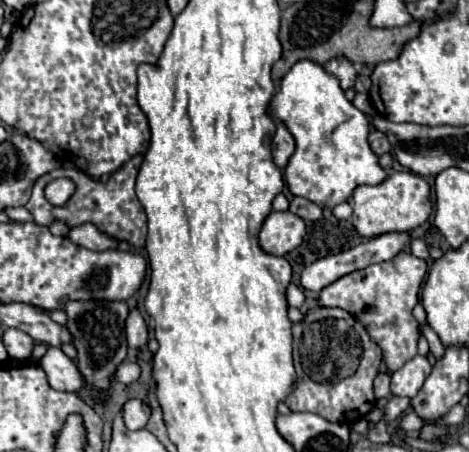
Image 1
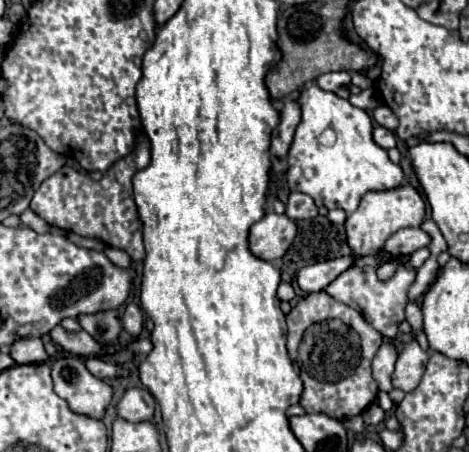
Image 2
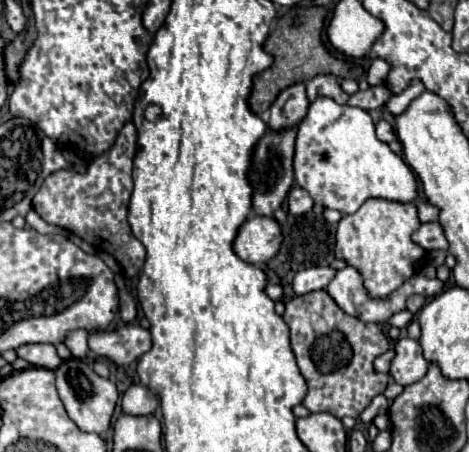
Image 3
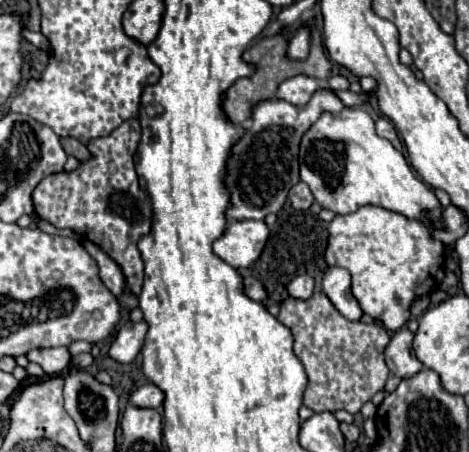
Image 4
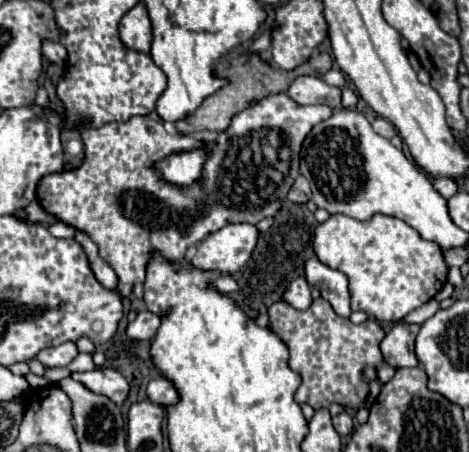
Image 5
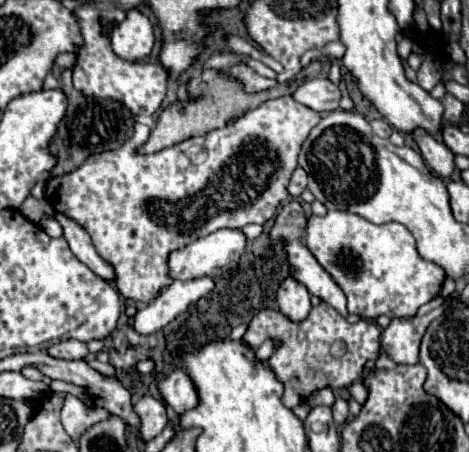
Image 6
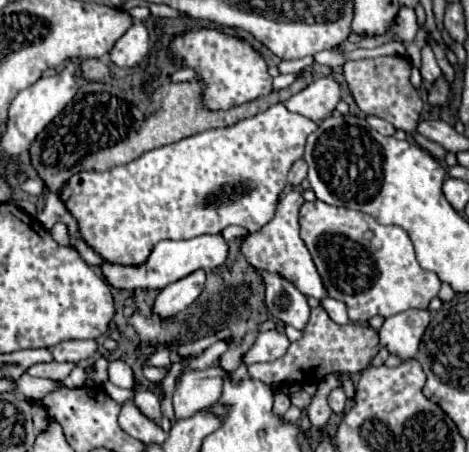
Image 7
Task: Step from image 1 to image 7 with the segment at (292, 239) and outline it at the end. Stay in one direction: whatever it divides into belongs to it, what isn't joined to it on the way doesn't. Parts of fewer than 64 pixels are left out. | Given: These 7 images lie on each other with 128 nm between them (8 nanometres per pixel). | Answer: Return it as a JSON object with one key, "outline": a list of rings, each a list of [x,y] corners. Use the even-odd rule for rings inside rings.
{"outline":[[[204,234],[196,236],[192,240],[164,240],[156,244],[152,250],[152,256],[144,266],[118,266],[104,262],[102,264],[102,274],[108,280],[110,286],[120,288],[120,290],[162,290],[164,286],[196,272],[196,270],[214,270],[224,266],[228,258],[228,242],[222,238],[222,234]]]}

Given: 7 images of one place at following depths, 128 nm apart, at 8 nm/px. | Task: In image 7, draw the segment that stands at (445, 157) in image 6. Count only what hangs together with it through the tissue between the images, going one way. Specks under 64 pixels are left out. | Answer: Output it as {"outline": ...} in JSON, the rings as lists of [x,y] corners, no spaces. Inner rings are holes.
{"outline":[[[382,56],[382,58],[374,58],[374,60],[348,62],[346,64],[346,82],[348,82],[348,88],[350,88],[358,108],[362,112],[388,120],[396,128],[410,134],[416,140],[416,144],[420,148],[424,148],[428,154],[432,154],[438,162],[444,162],[446,150],[440,144],[424,138],[416,130],[420,112],[422,112],[422,100],[420,100],[416,88],[410,84],[410,62],[406,58],[402,58],[402,56]]]}

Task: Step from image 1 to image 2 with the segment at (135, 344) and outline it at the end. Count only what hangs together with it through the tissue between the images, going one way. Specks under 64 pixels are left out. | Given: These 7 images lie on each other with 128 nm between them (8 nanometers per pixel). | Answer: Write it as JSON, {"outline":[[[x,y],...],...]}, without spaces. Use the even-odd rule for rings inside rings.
{"outline":[[[136,304],[126,306],[126,312],[122,316],[122,326],[130,336],[134,336],[134,338],[140,336],[140,332],[142,332],[142,310],[140,310],[140,306],[136,306]]]}

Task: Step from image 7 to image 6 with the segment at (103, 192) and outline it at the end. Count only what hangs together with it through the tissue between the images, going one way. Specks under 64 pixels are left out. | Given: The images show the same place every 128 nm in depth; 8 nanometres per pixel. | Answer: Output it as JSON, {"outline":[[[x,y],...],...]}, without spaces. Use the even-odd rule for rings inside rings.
{"outline":[[[280,96],[280,98],[274,98],[274,100],[266,100],[264,104],[260,104],[258,108],[254,108],[254,110],[250,110],[250,112],[246,112],[246,114],[240,116],[238,120],[226,124],[224,128],[212,130],[212,132],[208,132],[206,136],[188,138],[188,140],[184,140],[184,142],[180,142],[180,144],[174,144],[174,146],[164,148],[164,150],[154,152],[154,154],[138,154],[138,148],[140,148],[140,146],[148,140],[148,136],[150,136],[150,126],[136,122],[136,124],[134,124],[134,134],[132,134],[130,138],[126,138],[126,142],[124,142],[120,148],[116,148],[116,150],[106,150],[106,152],[94,152],[94,154],[88,156],[88,160],[86,160],[78,170],[70,172],[70,174],[64,174],[64,176],[48,178],[46,188],[44,188],[44,198],[50,202],[50,206],[52,206],[56,212],[60,212],[60,214],[72,218],[76,224],[80,224],[80,226],[90,234],[96,252],[98,252],[110,266],[114,266],[114,270],[116,270],[114,282],[116,282],[118,292],[120,292],[124,298],[132,298],[132,300],[138,300],[138,302],[148,304],[150,300],[154,300],[154,298],[160,294],[162,288],[170,286],[170,284],[174,282],[174,280],[170,278],[170,274],[168,274],[168,254],[170,254],[170,252],[180,250],[180,248],[184,248],[184,246],[196,242],[198,238],[204,238],[204,236],[208,236],[208,234],[212,234],[212,232],[216,232],[216,230],[220,230],[220,228],[242,228],[242,226],[246,226],[246,224],[266,224],[266,222],[276,214],[276,210],[278,210],[278,206],[282,204],[282,200],[288,198],[286,186],[288,186],[288,182],[290,182],[292,172],[298,168],[298,152],[300,152],[300,148],[302,148],[302,142],[306,140],[306,136],[310,134],[310,130],[320,122],[320,118],[322,118],[322,116],[318,116],[318,112],[314,112],[314,110],[310,110],[310,108],[306,108],[306,106],[302,106],[302,104],[298,104],[292,96]]]}

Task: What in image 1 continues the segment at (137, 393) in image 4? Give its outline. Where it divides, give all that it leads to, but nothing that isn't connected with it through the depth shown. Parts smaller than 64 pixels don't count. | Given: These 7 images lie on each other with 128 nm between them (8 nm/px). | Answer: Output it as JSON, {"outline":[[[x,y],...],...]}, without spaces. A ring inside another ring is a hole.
{"outline":[[[130,400],[124,404],[124,424],[128,430],[140,430],[146,426],[150,408],[140,400]]]}

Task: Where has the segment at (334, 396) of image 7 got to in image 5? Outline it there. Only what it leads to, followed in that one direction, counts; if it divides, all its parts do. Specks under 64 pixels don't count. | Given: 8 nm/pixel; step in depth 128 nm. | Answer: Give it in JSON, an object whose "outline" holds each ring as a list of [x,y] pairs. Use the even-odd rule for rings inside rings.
{"outline":[[[342,412],[342,414],[334,416],[332,422],[334,422],[336,432],[342,434],[342,436],[348,436],[348,434],[354,430],[354,420],[352,420],[352,416],[350,416],[348,412]]]}

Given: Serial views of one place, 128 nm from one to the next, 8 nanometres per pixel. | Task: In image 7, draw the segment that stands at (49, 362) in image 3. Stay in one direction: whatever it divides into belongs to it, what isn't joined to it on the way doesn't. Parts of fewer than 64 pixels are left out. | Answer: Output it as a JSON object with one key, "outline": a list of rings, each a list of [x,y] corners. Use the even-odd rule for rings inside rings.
{"outline":[[[64,340],[52,348],[56,362],[82,362],[96,354],[98,344],[94,340]]]}

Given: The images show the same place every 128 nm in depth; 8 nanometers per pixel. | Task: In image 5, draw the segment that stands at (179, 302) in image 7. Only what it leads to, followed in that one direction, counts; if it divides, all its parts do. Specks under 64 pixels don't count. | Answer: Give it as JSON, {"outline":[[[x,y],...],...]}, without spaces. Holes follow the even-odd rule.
{"outline":[[[218,274],[218,276],[216,276],[216,288],[220,288],[220,292],[224,292],[224,294],[240,292],[238,282],[236,282],[232,276],[228,276],[228,274]],[[142,310],[138,312],[136,320],[128,324],[126,328],[126,336],[132,340],[132,342],[144,342],[144,340],[152,340],[152,336],[156,334],[156,328],[160,326],[160,316],[148,312],[148,310]]]}

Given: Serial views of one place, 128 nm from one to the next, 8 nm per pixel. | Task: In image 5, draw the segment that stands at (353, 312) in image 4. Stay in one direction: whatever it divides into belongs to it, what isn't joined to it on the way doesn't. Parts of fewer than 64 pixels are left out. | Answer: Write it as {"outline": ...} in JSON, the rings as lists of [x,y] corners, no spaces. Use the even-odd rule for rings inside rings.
{"outline":[[[308,260],[306,264],[306,280],[310,286],[318,288],[322,298],[328,300],[334,312],[342,318],[352,314],[350,310],[350,292],[348,292],[348,278],[344,272],[334,270],[320,260]]]}

